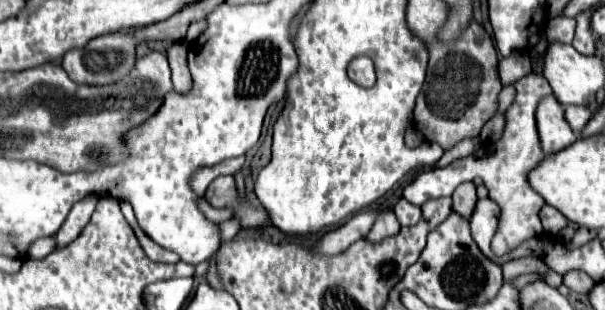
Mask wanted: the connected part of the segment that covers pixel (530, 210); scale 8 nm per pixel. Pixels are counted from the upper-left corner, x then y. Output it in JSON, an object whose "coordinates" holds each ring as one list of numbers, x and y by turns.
{"coordinates":[[529,74,521,78,517,84,517,96,511,108,507,110,507,124,503,130,503,138,495,144,483,144,475,154,455,160,445,168,433,170,433,172,421,172,409,186,403,190,403,198,407,198,411,204,421,206,431,198,441,198,441,196,451,196,455,188,463,182,469,182,473,178,481,178,485,188,489,190,489,198,495,200,501,208,501,226,497,228,497,234,493,238,493,252,497,256,507,254,509,250,515,250,521,242,531,240,535,236,541,236,541,220,539,220,539,210,545,204,545,200,529,186,527,182,527,172,535,168,543,158,541,142,537,136,537,126,535,126,535,108,537,102,551,92,549,82,543,76]]}

